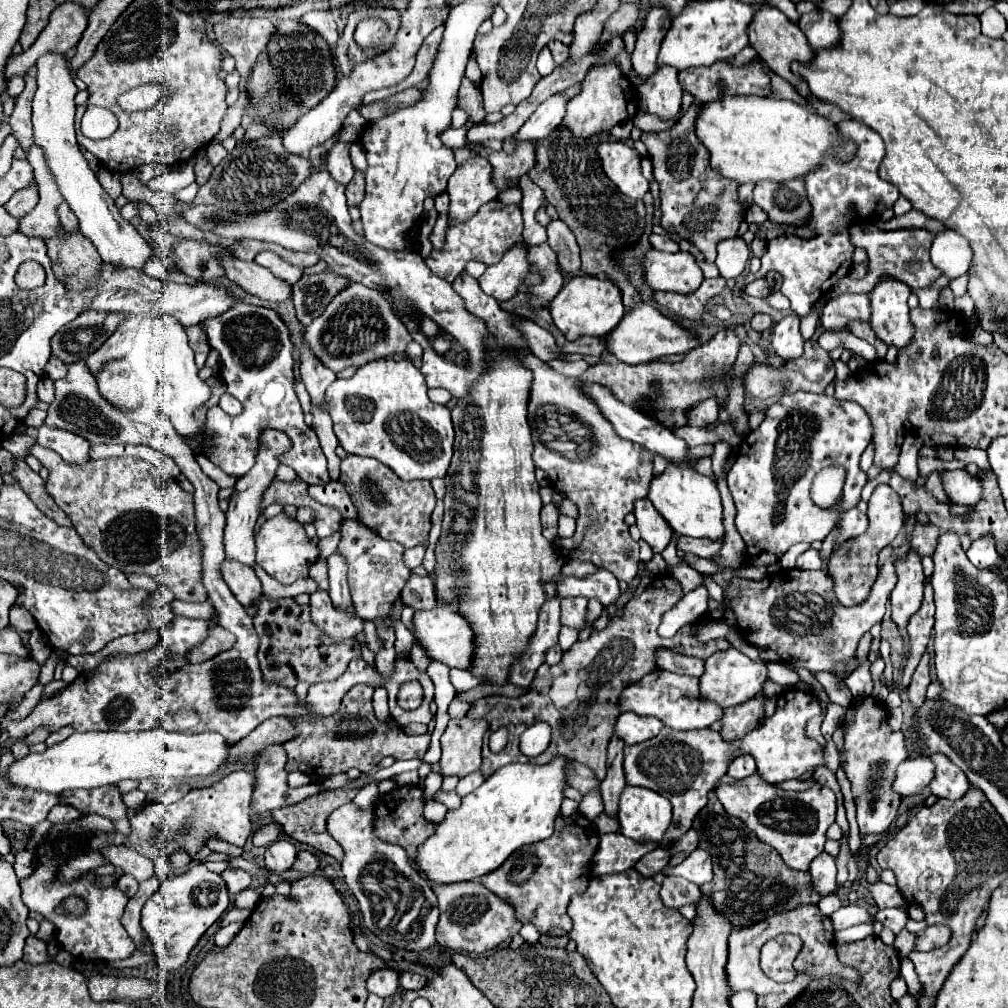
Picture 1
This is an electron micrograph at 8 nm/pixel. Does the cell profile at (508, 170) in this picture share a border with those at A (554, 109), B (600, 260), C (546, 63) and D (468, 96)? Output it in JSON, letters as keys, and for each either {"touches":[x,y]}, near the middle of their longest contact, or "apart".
{"A":{"touches":[517,147]},"B":{"touches":[535,158]},"C":"apart","D":"apart"}

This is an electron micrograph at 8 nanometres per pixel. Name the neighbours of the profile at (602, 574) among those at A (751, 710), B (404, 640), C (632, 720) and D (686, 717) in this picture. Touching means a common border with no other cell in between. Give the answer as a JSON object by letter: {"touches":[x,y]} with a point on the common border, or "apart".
{"A":"apart","B":"apart","C":"apart","D":"apart"}

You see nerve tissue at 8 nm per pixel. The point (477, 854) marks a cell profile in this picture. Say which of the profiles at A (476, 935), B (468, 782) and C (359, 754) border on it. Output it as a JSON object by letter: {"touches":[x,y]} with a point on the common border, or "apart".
{"A":{"touches":[456,882]},"B":{"touches":[475,789]},"C":"apart"}

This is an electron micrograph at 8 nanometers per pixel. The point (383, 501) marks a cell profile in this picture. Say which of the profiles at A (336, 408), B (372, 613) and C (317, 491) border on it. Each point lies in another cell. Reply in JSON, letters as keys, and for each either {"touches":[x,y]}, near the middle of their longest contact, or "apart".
{"A":{"touches":[388,467]},"B":{"touches":[382,536]},"C":{"touches":[351,500]}}

